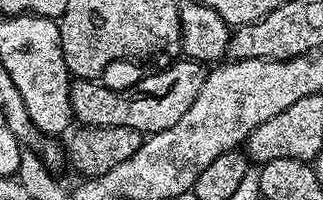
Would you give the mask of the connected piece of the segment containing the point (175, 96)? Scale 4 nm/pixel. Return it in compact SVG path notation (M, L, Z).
M183 57L177 59L177 63L170 64L165 71L146 76L137 87L129 91L103 87L100 81L76 79L68 89L75 122L86 127L126 125L145 136L157 135L170 129L170 125L175 125L186 114L186 109L194 105L194 97L198 97L202 91L209 72L203 63Z

